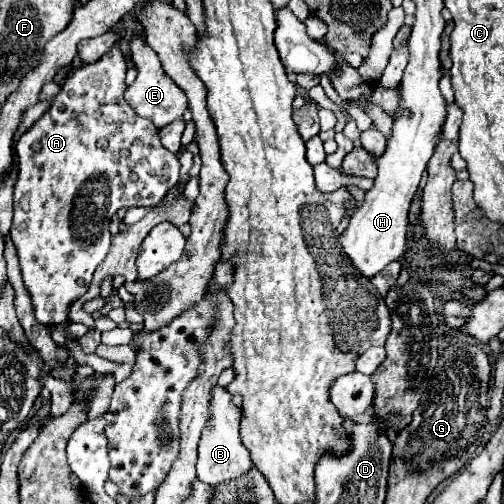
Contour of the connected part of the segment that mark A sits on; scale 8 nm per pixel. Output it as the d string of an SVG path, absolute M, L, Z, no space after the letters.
M118 46L106 52L98 62L80 66L68 74L62 92L52 100L50 110L20 136L16 142L18 178L14 184L14 222L10 238L20 258L20 270L26 290L30 292L34 316L44 326L68 322L68 310L74 300L86 294L96 266L108 254L110 220L120 208L154 206L168 188L178 182L178 156L168 152L158 136L156 126L138 116L124 100L126 62Z

